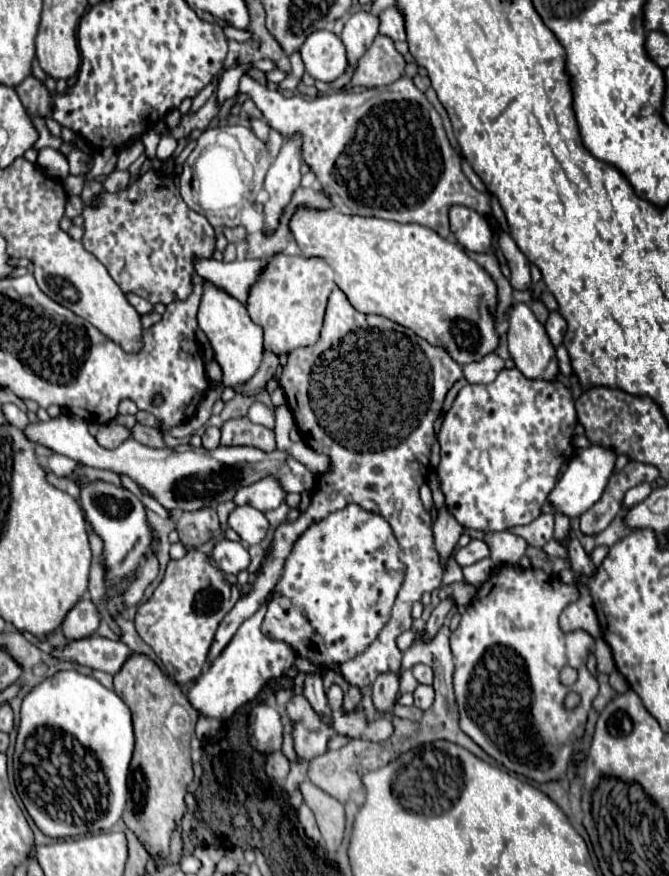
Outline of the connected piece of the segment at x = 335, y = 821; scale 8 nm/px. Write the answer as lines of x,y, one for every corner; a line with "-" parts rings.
309,779
299,783
299,791
303,795
303,801
315,813
315,819
317,819
321,835
327,843
327,849
337,851
337,847
343,839
343,831
345,831
343,805
337,799
329,797
329,793
325,793
323,789
313,785

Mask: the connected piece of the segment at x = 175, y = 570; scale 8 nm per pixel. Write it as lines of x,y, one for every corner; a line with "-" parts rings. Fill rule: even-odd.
189,549
185,557
167,563
163,581
149,601
137,607
135,629
161,659
175,683
189,683
201,675
217,625
235,605
233,599
237,601
233,589
235,585
227,583
225,575
207,561
205,553

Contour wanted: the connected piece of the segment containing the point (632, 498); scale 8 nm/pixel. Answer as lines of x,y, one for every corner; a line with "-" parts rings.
641,483
641,485
633,487
633,489
629,489
629,491
625,493
625,499
623,499
625,507
633,507
633,505
641,503
641,501
651,493
651,491
653,491
653,487
651,487
649,483

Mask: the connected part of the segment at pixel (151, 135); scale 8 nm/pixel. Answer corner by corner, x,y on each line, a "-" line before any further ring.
147,131
147,133
143,135
141,141
143,141
143,145
147,147
147,157
155,155
155,147
157,147
159,139
161,139
161,133
157,133
157,131

